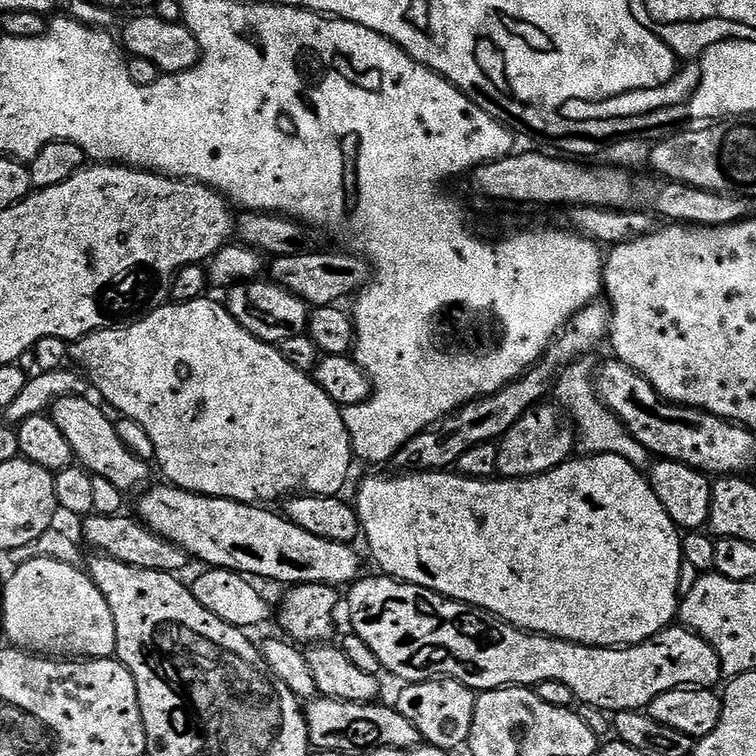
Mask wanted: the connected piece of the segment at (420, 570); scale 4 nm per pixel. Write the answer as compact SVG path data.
M584 454L581 457L581 460L569 458L565 464L543 472L541 476L521 480L472 480L452 470L396 474L393 475L393 480L387 480L384 476L368 476L361 482L356 500L354 499L363 539L368 539L368 548L380 567L377 569L383 575L392 576L395 580L405 580L407 584L422 586L426 590L434 590L463 604L473 604L475 608L491 612L498 619L526 632L553 636L575 644L588 644L591 648L623 648L630 644L641 644L677 619L682 592L680 568L685 567L682 532L672 521L670 514L666 514L662 502L658 502L658 494L654 494L647 475L641 469L626 462L626 458L614 454Z

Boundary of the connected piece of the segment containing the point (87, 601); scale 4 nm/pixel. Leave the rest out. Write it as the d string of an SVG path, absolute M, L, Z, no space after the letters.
M36 557L12 573L4 588L4 632L9 645L45 658L115 657L116 631L110 606L83 567Z

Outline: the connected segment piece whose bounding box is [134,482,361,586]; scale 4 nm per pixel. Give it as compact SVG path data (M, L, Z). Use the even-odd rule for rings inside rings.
M167 482L151 488L139 493L140 501L134 512L140 523L186 550L193 561L208 564L204 566L209 569L235 572L248 578L261 576L264 580L277 580L283 586L348 586L361 575L360 556L352 544L318 538L318 534L302 530L302 526L290 522L279 511L271 512L268 509L271 507L201 496L199 492L187 492Z

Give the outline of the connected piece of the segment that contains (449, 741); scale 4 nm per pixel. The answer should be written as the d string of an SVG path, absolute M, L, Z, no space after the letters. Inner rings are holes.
M437 678L420 680L417 684L405 683L394 699L394 706L417 728L421 741L434 748L463 749L470 738L470 726L474 722L474 706L477 693L457 680Z

